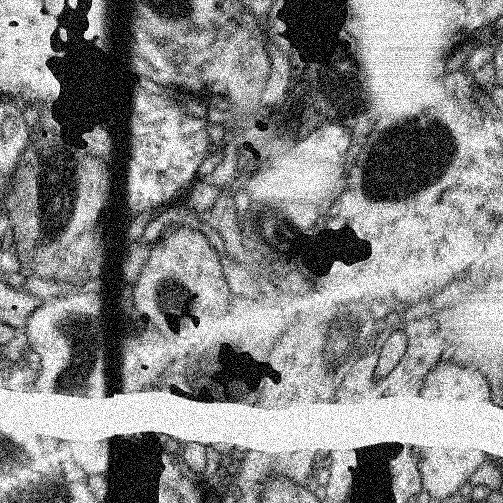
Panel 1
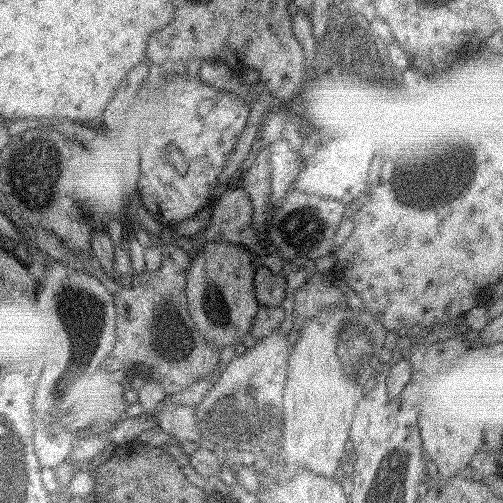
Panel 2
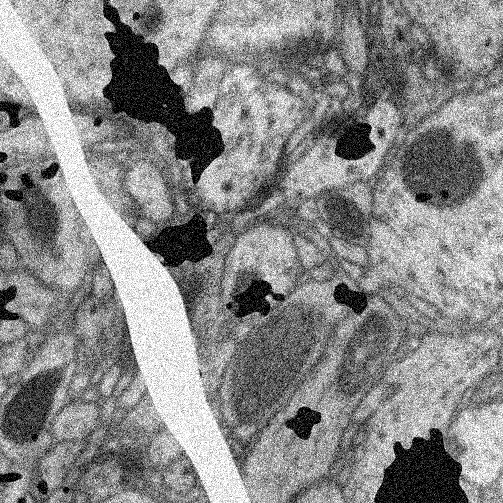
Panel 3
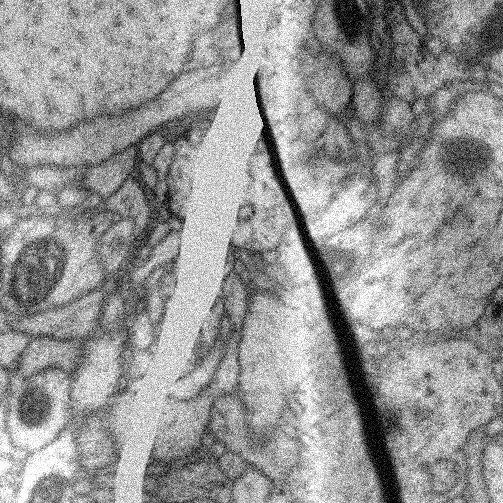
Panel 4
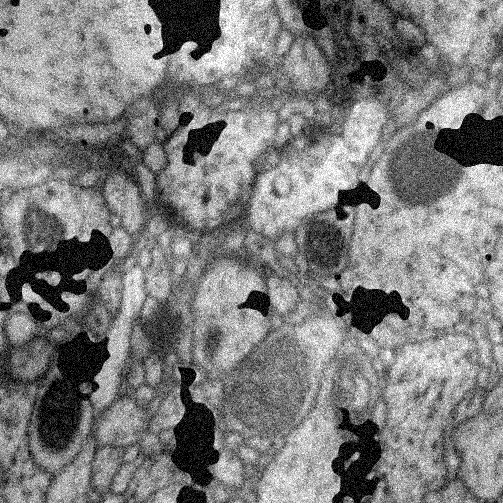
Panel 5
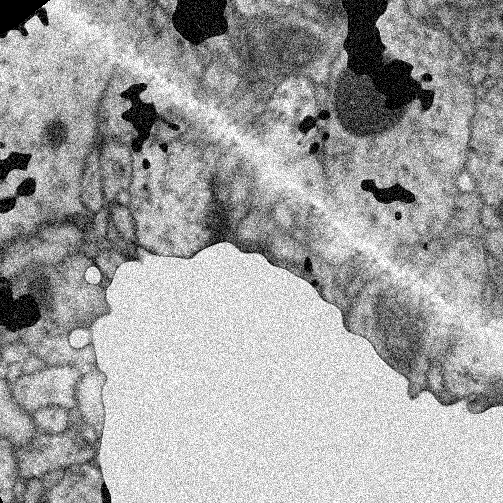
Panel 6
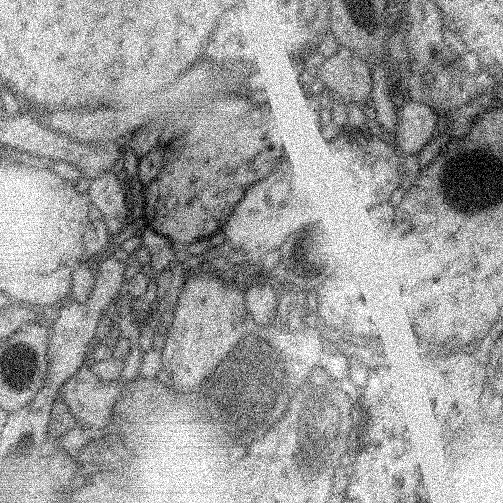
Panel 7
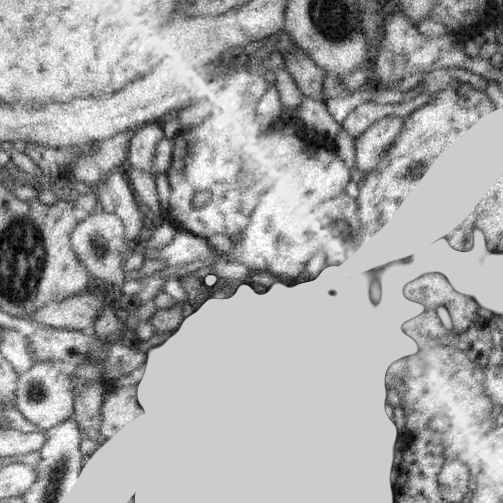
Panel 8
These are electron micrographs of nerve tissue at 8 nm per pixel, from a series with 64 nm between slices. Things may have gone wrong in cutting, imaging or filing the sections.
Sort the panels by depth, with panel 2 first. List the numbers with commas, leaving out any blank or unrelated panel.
2, 1, 6, 3, 5, 7, 4, 8

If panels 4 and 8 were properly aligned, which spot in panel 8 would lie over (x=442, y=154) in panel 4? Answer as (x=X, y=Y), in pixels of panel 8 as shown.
(x=403, y=139)

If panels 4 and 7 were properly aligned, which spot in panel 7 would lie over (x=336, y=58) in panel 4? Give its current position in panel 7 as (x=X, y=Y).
(x=355, y=63)

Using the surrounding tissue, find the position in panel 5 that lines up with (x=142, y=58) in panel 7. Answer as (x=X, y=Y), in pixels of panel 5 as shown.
(x=115, y=73)

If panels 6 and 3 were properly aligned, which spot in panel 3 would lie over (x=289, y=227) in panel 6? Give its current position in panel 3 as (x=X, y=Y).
(x=311, y=213)

